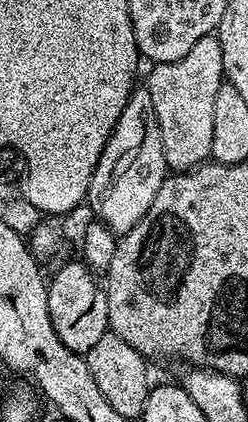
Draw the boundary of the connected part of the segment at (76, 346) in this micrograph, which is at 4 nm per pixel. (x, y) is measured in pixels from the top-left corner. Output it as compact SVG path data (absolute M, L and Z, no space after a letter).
M76 259L68 265L63 265L55 273L55 278L50 278L47 287L47 302L49 303L49 319L53 323L53 331L57 331L57 339L61 339L61 343L65 343L65 347L69 351L86 355L93 347L93 343L97 343L97 339L101 339L101 335L105 335L109 331L107 324L107 290L102 284L95 282L96 274L82 260Z

